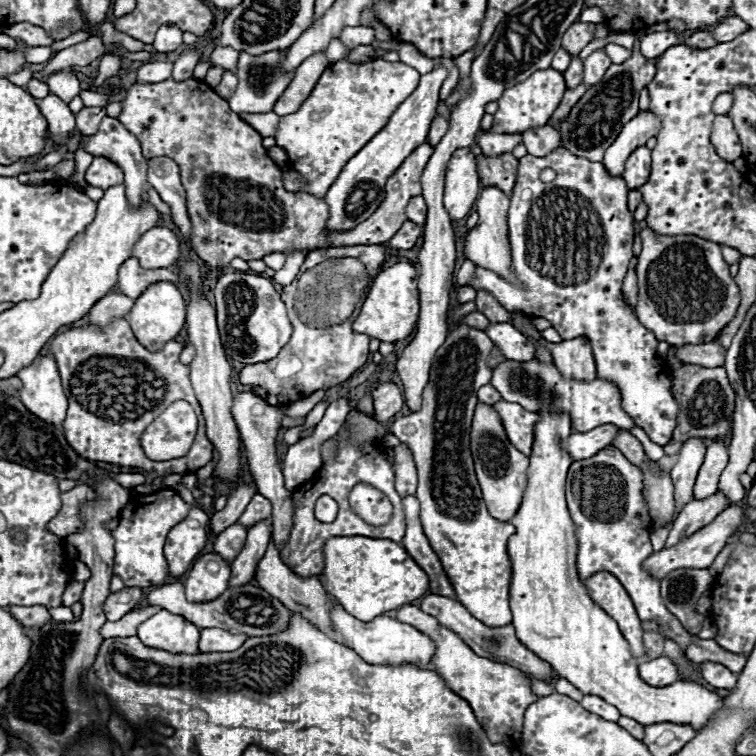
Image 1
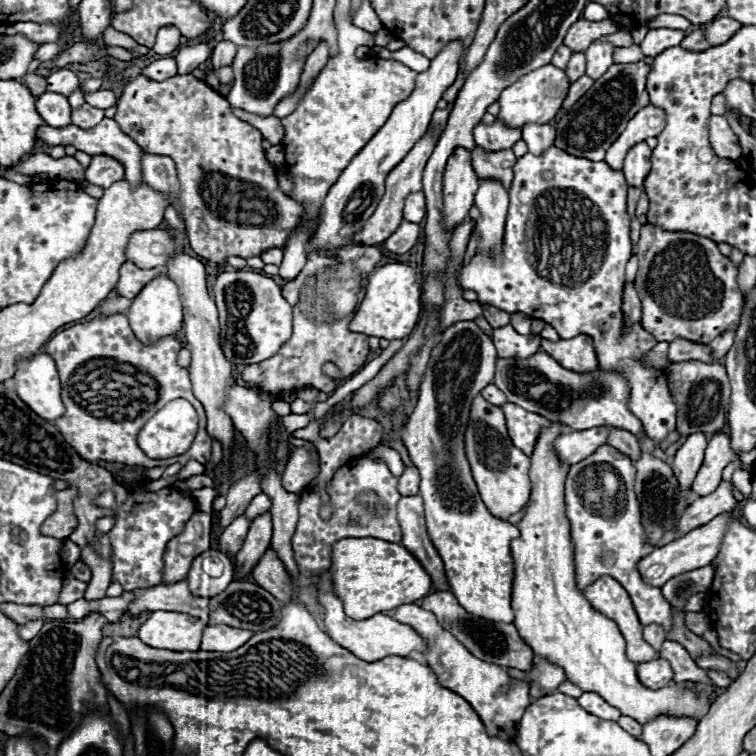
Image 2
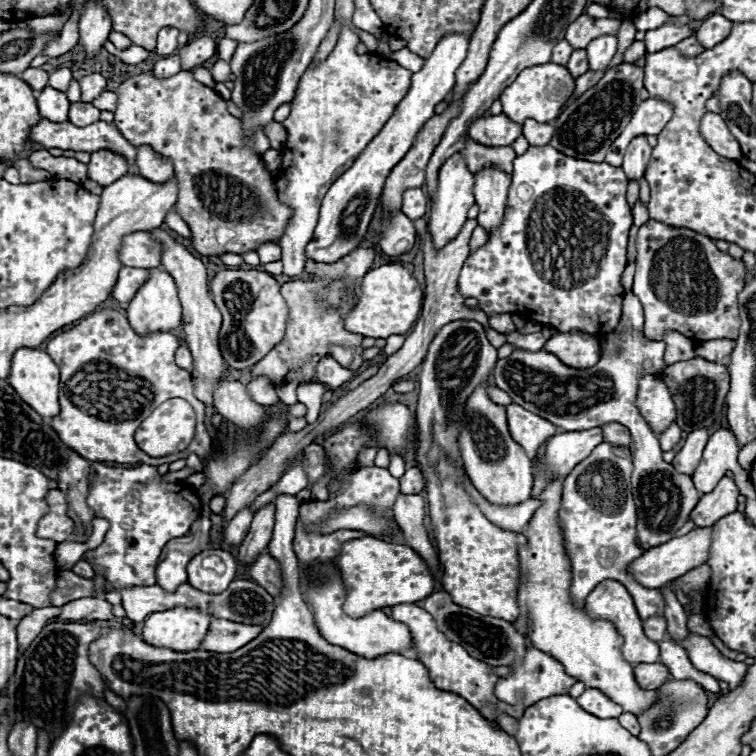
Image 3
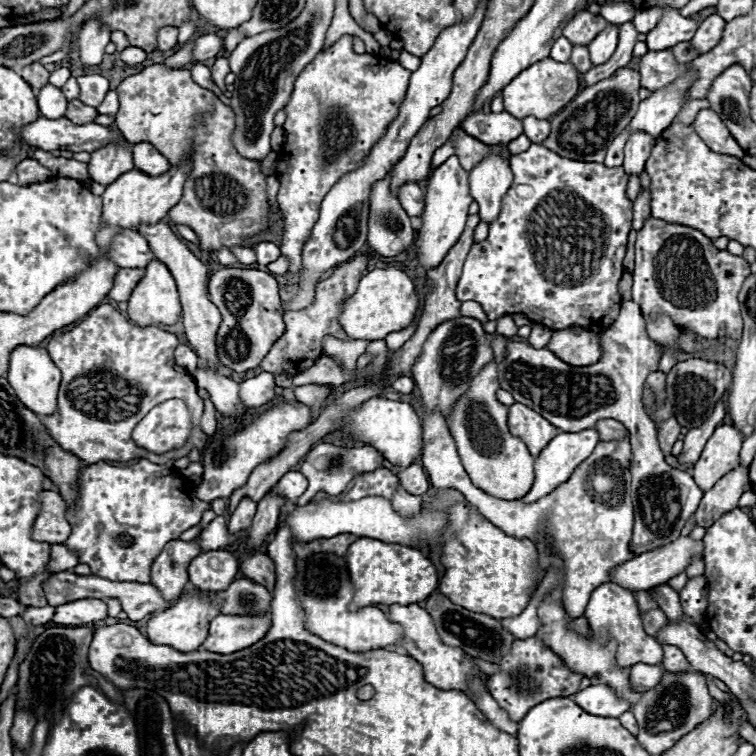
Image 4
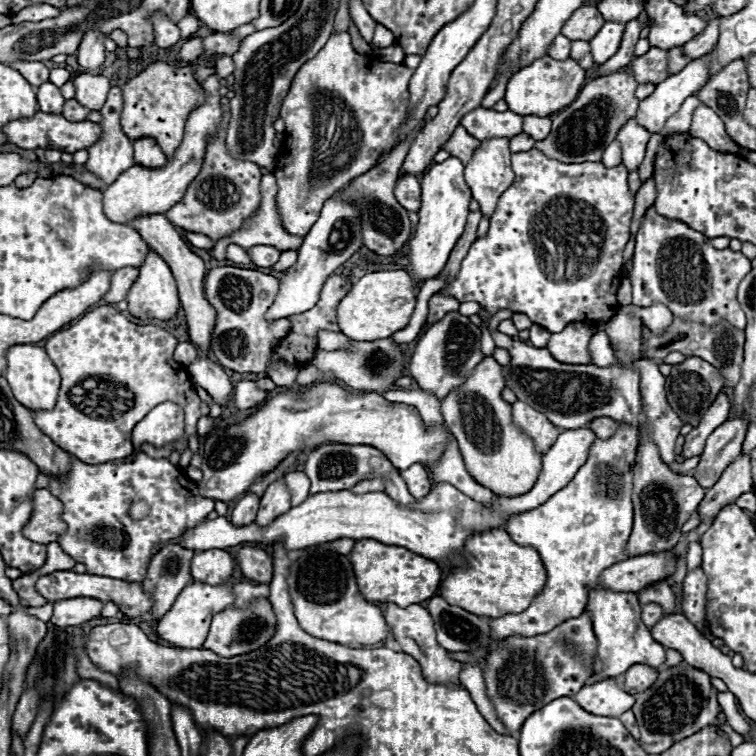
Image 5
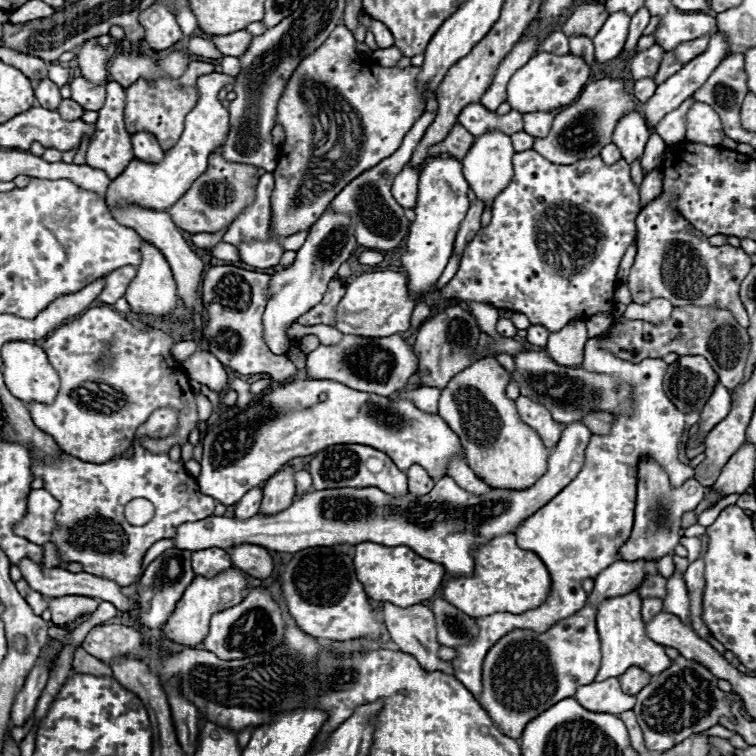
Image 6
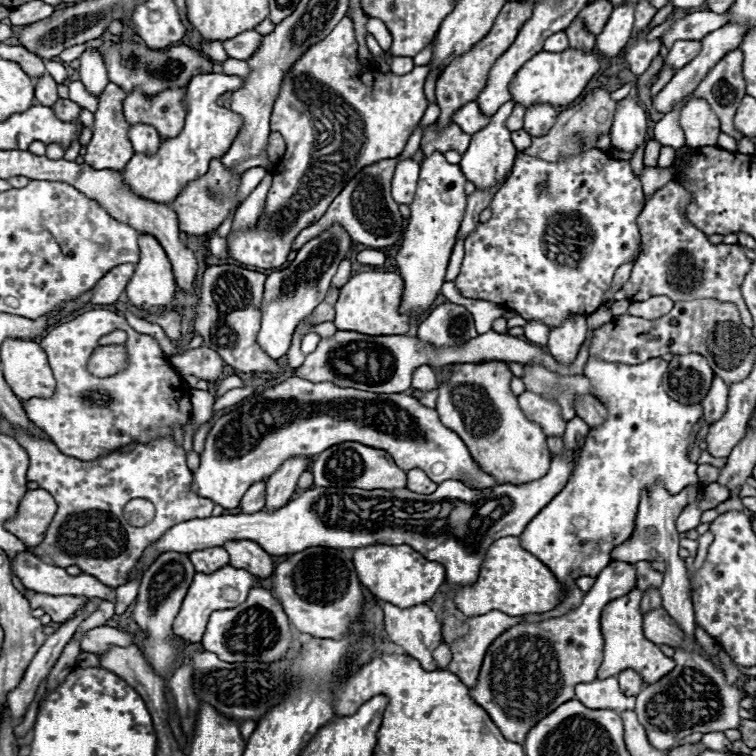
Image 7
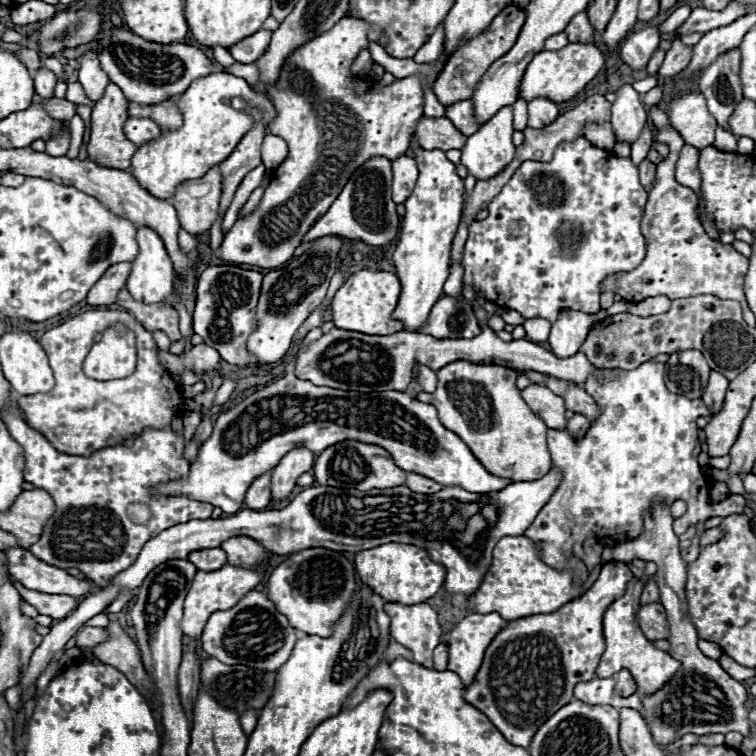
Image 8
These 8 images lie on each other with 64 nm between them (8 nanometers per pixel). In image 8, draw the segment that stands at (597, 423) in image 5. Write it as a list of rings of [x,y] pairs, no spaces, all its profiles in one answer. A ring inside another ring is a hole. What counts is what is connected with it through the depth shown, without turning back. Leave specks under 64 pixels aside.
[[[566,386],[564,390],[564,402],[566,402],[566,408],[572,410],[572,412],[580,412],[584,416],[588,416],[590,420],[596,420],[600,410],[594,402],[594,398],[590,394],[586,394],[584,388],[578,388],[578,386]]]

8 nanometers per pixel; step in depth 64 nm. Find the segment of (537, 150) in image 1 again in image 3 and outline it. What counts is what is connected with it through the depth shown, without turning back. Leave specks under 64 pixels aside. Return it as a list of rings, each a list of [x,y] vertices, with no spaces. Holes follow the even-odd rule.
[[[530,118],[524,122],[524,136],[532,146],[546,146],[552,134],[554,134],[554,128],[546,122],[536,122]]]

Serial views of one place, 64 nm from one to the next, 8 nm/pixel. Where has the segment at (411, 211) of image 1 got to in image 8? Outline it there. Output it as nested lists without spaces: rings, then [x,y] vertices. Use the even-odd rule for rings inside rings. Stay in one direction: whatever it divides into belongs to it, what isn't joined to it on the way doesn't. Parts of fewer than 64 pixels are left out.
[[[398,156],[396,160],[392,160],[392,172],[394,172],[392,200],[396,204],[402,204],[412,194],[416,178],[418,178],[418,168],[416,168],[414,158],[410,158],[410,156]]]

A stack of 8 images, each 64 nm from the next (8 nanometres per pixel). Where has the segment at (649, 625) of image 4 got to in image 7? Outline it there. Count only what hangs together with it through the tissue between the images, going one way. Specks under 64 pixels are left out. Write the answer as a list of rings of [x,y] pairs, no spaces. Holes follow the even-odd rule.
[[[648,588],[642,596],[642,612],[648,612],[652,608],[658,608],[662,604],[662,598],[660,598],[660,592],[656,588]]]

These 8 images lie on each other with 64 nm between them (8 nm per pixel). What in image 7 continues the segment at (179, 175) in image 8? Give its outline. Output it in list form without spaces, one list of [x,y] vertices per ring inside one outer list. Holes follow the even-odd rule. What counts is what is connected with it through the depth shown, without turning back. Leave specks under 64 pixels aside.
[[[198,74],[190,80],[186,92],[186,124],[176,138],[162,140],[156,154],[134,154],[124,168],[124,180],[142,198],[152,198],[154,202],[168,204],[180,190],[190,182],[208,172],[208,164],[214,158],[222,158],[232,146],[234,138],[244,126],[244,118],[224,108],[218,98],[226,92],[236,92],[244,86],[240,76],[228,74]]]

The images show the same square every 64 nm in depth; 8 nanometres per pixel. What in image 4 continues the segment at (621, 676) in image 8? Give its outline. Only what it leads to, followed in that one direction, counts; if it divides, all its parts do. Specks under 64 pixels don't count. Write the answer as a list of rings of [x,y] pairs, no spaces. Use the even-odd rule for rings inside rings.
[[[634,664],[630,668],[630,688],[636,692],[650,690],[660,682],[660,674],[664,674],[662,666],[650,666],[650,664]]]

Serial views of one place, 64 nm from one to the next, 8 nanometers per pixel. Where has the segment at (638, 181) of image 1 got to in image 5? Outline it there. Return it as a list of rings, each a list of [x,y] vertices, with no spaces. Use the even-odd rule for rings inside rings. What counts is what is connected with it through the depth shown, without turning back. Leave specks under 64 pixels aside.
[[[630,118],[616,134],[616,140],[622,146],[622,164],[628,170],[636,170],[646,154],[650,132],[636,122],[636,118]]]

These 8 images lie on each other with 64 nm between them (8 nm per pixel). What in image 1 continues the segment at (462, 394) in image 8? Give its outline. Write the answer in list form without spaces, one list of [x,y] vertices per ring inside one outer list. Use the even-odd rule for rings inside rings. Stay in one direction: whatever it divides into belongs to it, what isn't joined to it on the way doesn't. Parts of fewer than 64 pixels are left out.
[[[484,402],[476,404],[474,420],[472,420],[472,428],[470,428],[470,452],[472,452],[472,458],[474,458],[476,476],[478,476],[488,512],[496,520],[508,522],[510,518],[516,516],[516,512],[522,504],[522,498],[524,498],[524,490],[526,490],[526,484],[528,484],[528,480],[526,480],[528,456],[524,456],[522,452],[512,448],[512,460],[510,460],[508,436],[504,432],[504,426],[502,426],[498,412],[490,404],[484,404]]]

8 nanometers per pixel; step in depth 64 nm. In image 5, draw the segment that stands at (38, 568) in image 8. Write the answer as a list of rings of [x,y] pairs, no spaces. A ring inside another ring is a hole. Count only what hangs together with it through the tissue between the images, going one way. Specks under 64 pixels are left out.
[[[56,570],[52,574],[40,576],[36,580],[36,590],[48,600],[48,602],[56,602],[56,600],[66,600],[66,598],[98,598],[102,602],[114,602],[122,614],[136,618],[146,614],[152,608],[152,598],[144,594],[142,584],[134,582],[134,584],[126,584],[114,578],[104,578],[104,576],[96,576],[96,574],[76,574],[72,570]]]

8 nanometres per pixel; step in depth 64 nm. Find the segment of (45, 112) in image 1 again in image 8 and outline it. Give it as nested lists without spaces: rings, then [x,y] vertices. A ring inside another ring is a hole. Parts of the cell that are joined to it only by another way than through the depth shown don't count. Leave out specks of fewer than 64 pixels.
[[[46,66],[38,68],[34,72],[34,88],[36,88],[36,94],[40,98],[52,98],[54,96],[54,86],[56,86],[58,78],[54,76],[54,72],[50,72]]]

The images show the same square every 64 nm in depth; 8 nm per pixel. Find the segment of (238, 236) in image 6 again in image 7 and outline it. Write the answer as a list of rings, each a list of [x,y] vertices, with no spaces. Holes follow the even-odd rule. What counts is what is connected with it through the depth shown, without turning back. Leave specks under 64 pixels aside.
[[[266,174],[266,176],[262,178],[262,182],[258,184],[258,188],[238,206],[236,216],[234,216],[232,230],[252,228],[252,226],[256,224],[256,220],[262,216],[264,200],[266,200],[266,194],[268,194],[268,190],[270,190],[270,184],[272,184],[272,174]]]

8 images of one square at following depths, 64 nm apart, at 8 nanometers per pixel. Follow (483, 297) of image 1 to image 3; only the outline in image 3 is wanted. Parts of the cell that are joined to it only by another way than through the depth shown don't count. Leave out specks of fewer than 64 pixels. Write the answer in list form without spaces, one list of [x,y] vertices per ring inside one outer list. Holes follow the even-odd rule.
[[[496,314],[496,316],[490,316],[488,322],[490,322],[490,326],[492,326],[496,332],[500,332],[500,334],[508,334],[508,332],[514,332],[514,330],[516,330],[516,326],[514,326],[510,314]]]

